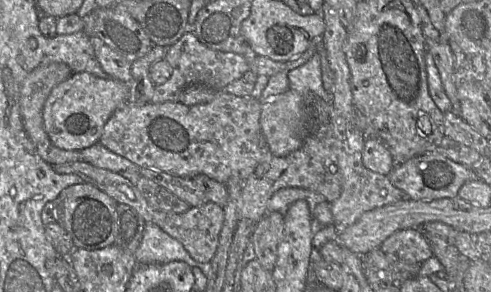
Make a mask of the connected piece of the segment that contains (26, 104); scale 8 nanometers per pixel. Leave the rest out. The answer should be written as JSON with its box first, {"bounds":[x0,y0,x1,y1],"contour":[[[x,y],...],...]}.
{"bounds":[20,63,81,165],"contour":[[[52,63],[40,66],[32,71],[22,84],[20,93],[20,111],[25,131],[34,143],[40,157],[51,165],[80,162],[81,151],[64,150],[56,147],[50,140],[43,123],[43,108],[55,86],[73,75],[73,71],[64,63]]]}

